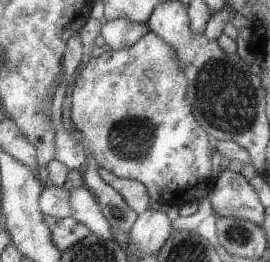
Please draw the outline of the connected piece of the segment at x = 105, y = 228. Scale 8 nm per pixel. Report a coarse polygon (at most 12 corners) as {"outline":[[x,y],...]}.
{"outline":[[88,187],[70,188],[73,216],[100,238],[117,236]]}

